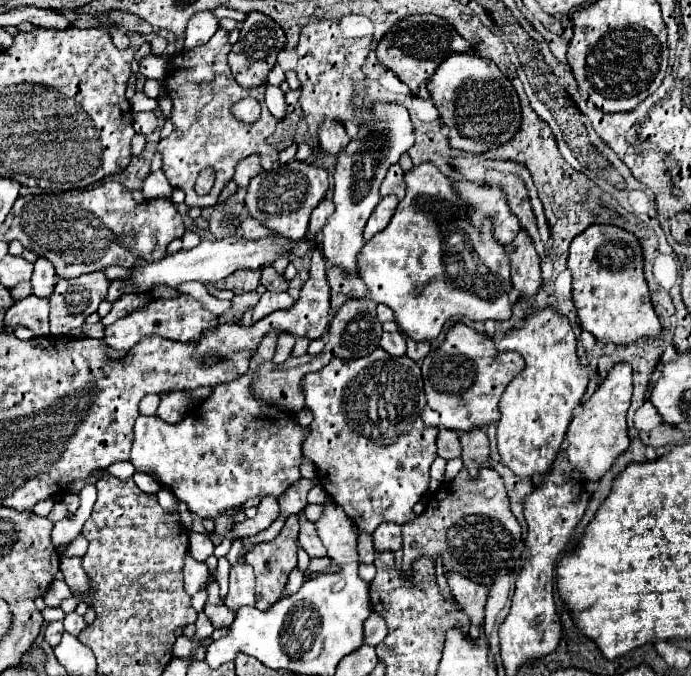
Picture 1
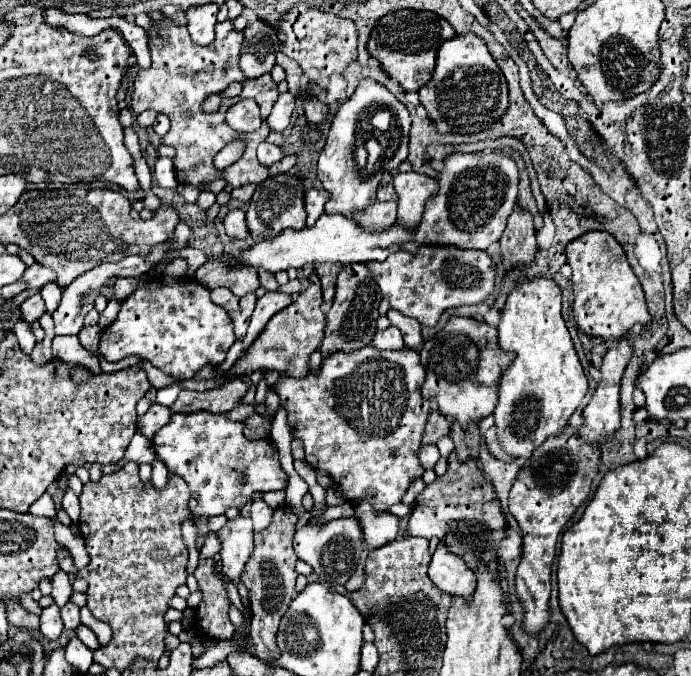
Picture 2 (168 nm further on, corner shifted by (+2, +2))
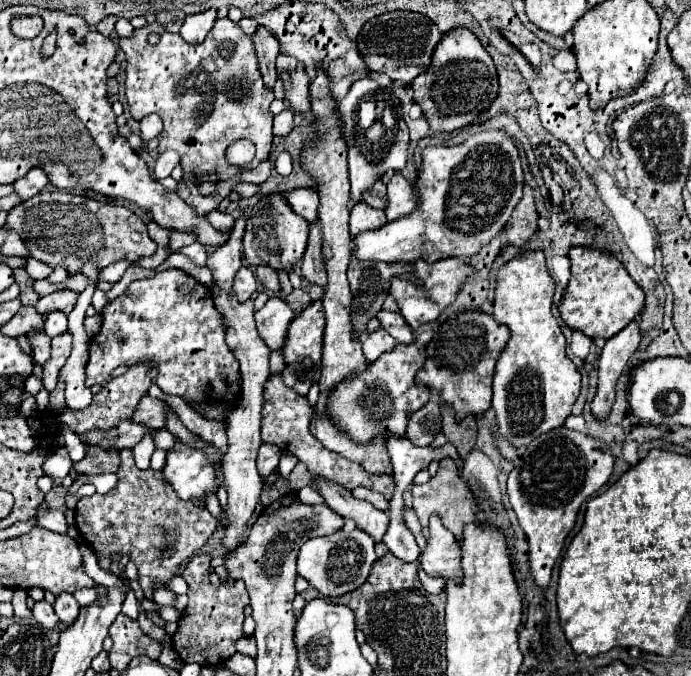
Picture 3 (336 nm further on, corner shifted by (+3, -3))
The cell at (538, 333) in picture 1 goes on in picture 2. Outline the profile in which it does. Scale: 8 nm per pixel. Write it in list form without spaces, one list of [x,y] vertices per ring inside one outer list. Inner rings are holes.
[[[537,278],[519,284],[507,298],[497,330],[499,330],[499,346],[505,352],[515,352],[513,364],[509,366],[509,370],[505,370],[505,376],[501,376],[499,404],[493,412],[497,426],[497,440],[503,452],[509,454],[511,458],[529,460],[537,446],[541,446],[549,436],[557,436],[567,426],[571,414],[587,394],[587,376],[575,352],[569,330],[561,318],[561,288],[549,278]]]

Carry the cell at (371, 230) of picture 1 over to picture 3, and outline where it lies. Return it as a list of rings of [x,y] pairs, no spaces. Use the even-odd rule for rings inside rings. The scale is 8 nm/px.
[[[356,203],[350,211],[350,235],[356,237],[362,231],[372,231],[372,229],[380,229],[386,225],[386,217],[384,211],[380,209],[372,209],[366,203]]]

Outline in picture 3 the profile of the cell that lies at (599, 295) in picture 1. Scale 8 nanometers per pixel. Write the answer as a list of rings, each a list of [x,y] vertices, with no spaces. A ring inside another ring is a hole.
[[[572,247],[568,251],[572,263],[572,277],[560,301],[560,317],[570,329],[578,329],[588,337],[604,337],[620,333],[644,307],[644,293],[628,275],[624,265],[606,249]]]

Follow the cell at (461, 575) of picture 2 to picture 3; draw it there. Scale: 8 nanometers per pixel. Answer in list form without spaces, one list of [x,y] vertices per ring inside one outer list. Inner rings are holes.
[[[438,515],[430,517],[430,537],[426,543],[426,549],[420,553],[420,565],[428,575],[442,575],[446,581],[454,579],[460,581],[460,543],[458,539],[440,523]]]

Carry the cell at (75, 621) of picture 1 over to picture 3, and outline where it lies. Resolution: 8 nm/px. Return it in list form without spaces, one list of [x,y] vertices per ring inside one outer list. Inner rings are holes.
[[[60,593],[60,595],[56,595],[54,609],[56,609],[58,619],[60,619],[64,625],[70,625],[72,621],[76,621],[76,613],[80,611],[80,605],[78,605],[78,601],[74,599],[74,595],[70,595],[70,593]]]

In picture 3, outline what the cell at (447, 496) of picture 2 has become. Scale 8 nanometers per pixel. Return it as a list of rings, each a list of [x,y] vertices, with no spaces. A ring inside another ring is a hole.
[[[442,459],[440,461],[440,467],[438,467],[438,473],[424,485],[414,485],[412,487],[412,497],[414,497],[414,505],[412,509],[416,511],[418,519],[420,519],[420,525],[422,525],[422,531],[424,531],[424,537],[428,537],[428,517],[436,511],[438,517],[442,519],[442,525],[446,529],[450,529],[458,539],[462,537],[462,527],[470,521],[478,521],[480,517],[480,507],[472,495],[472,491],[468,489],[466,481],[460,479],[458,475],[458,467],[452,459]]]

